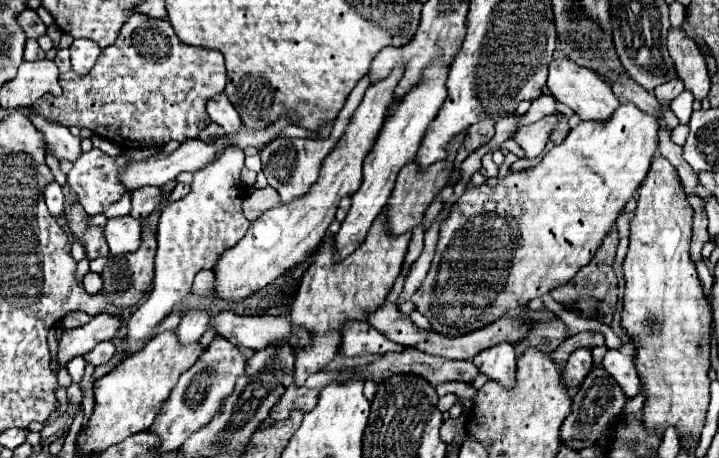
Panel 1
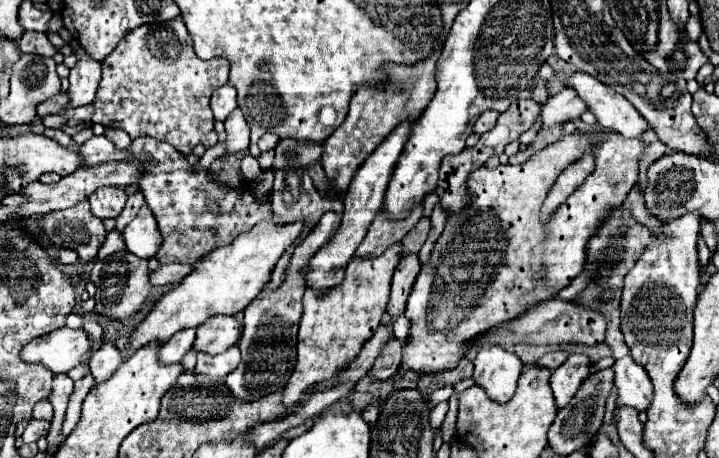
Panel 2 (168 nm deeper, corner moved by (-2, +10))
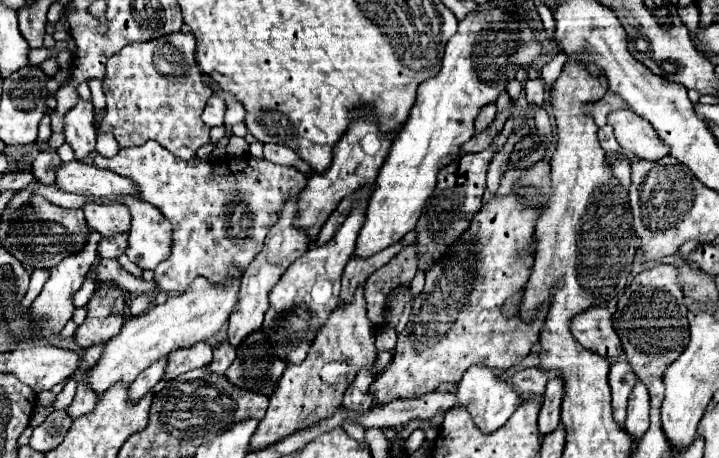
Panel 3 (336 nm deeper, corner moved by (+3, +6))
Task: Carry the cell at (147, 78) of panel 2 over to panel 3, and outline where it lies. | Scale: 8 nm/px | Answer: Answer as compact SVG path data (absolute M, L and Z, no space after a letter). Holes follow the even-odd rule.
M184 32L122 48L106 64L104 94L108 106L96 128L114 134L120 148L140 146L142 142L154 140L182 160L196 156L196 150L210 142L210 128L200 120L200 114L212 96L212 90L202 84L194 52L196 40L192 34ZM132 134L140 140L128 140Z

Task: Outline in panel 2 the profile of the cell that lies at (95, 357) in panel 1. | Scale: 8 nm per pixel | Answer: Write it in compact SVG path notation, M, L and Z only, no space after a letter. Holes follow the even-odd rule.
M103 342L93 354L91 354L91 360L89 360L89 368L91 368L91 374L95 378L95 382L103 382L107 380L115 368L121 364L121 352L109 344L109 342Z

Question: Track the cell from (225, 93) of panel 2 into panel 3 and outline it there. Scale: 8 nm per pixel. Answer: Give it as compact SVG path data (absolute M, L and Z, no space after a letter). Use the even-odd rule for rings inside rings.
M210 96L202 120L208 126L222 126L224 124L224 112L226 112L226 104L224 100L220 100L220 96Z

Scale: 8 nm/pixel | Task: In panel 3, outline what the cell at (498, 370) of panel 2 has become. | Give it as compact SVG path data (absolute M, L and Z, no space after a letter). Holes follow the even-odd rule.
M472 366L466 370L466 374L462 376L456 396L460 400L460 404L468 410L468 414L472 416L472 420L476 422L476 426L482 432L496 432L516 410L520 396L512 390L510 382L504 382L500 376L496 376L492 372L492 368L484 368L484 366Z

